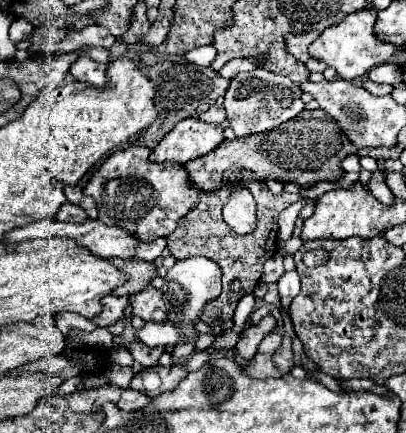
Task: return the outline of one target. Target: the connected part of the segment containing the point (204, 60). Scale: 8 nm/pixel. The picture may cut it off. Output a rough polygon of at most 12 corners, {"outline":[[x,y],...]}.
{"outline":[[200,46],[184,54],[196,66],[210,66],[216,58],[214,46]]}

